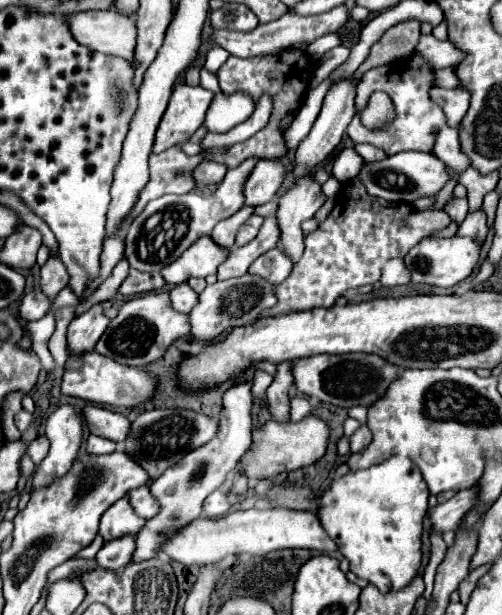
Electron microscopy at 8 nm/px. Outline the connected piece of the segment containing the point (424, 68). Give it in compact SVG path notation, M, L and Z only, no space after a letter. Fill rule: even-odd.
M412 54L404 60L392 62L388 66L378 66L372 68L364 74L362 82L358 84L358 94L356 94L356 116L352 118L350 126L348 126L348 136L354 144L360 142L368 142L374 144L376 148L382 148L388 156L404 152L404 150L422 150L422 152L432 152L434 146L434 138L436 132L446 126L446 116L444 112L438 108L436 102L430 100L430 88L434 86L434 76L432 76L432 68L422 60L420 54ZM382 90L388 96L392 96L392 102L396 106L396 120L392 126L388 126L386 130L380 132L370 132L360 124L358 112L364 110L368 98L372 92Z

